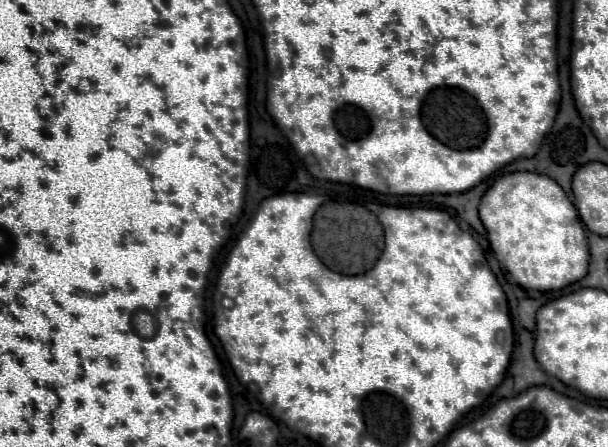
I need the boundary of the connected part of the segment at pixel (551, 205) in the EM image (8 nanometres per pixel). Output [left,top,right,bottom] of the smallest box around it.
[480,171,590,291]

